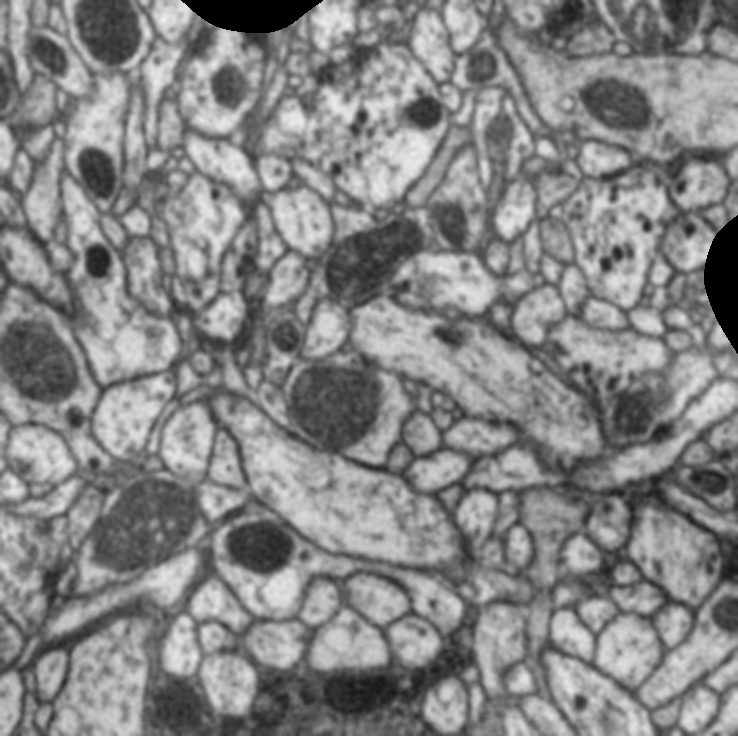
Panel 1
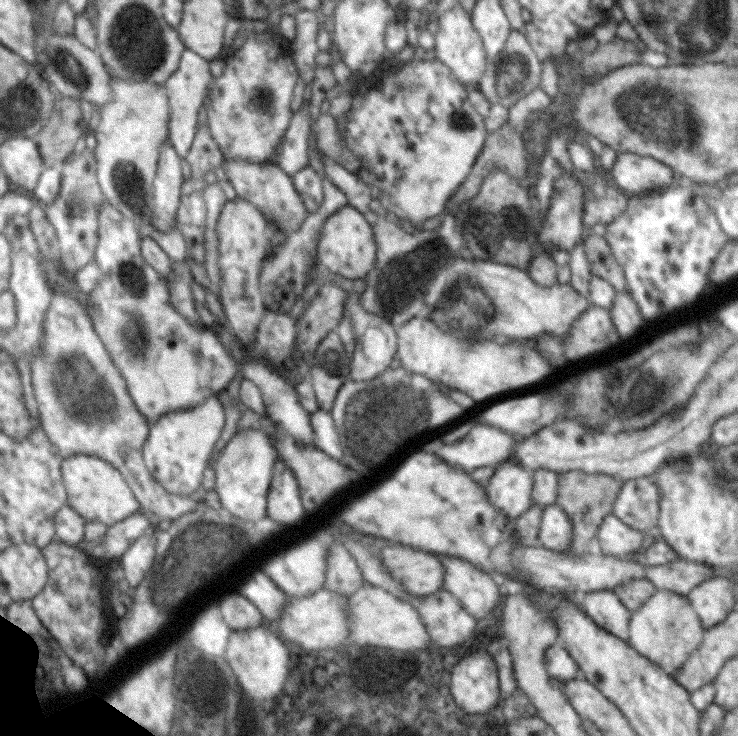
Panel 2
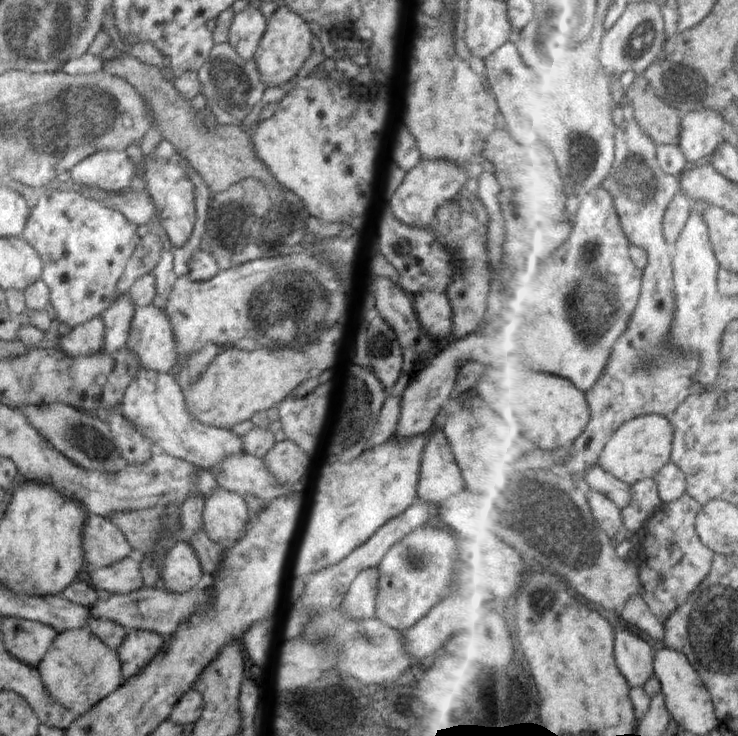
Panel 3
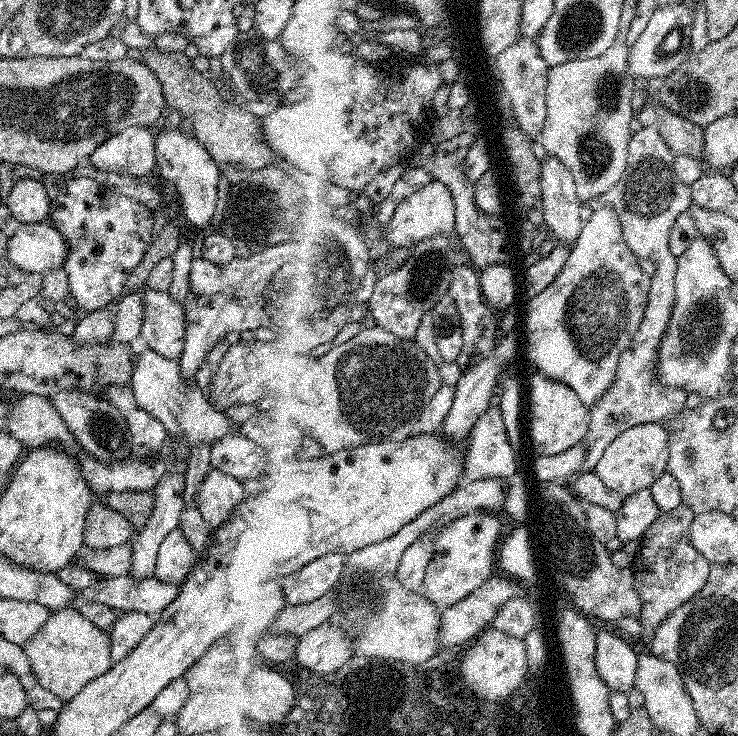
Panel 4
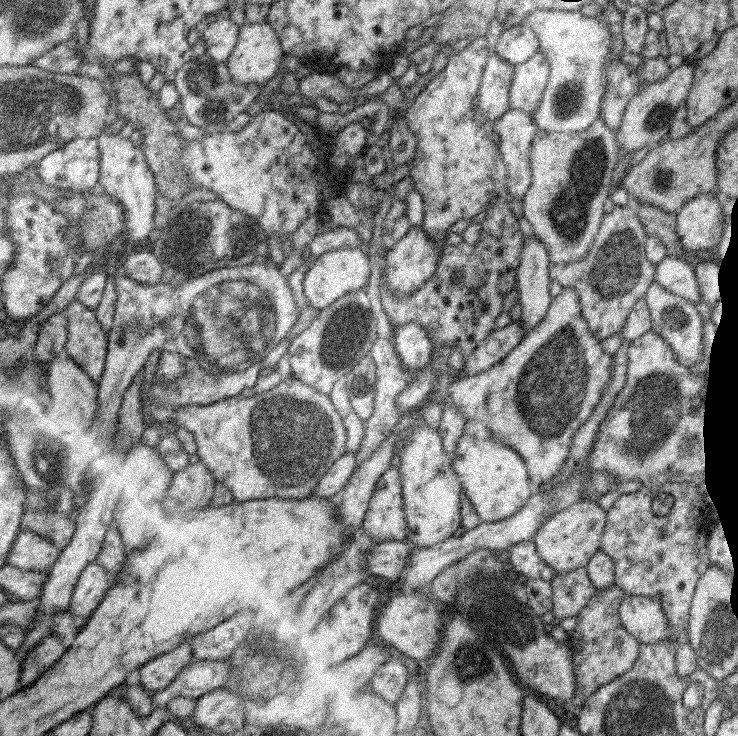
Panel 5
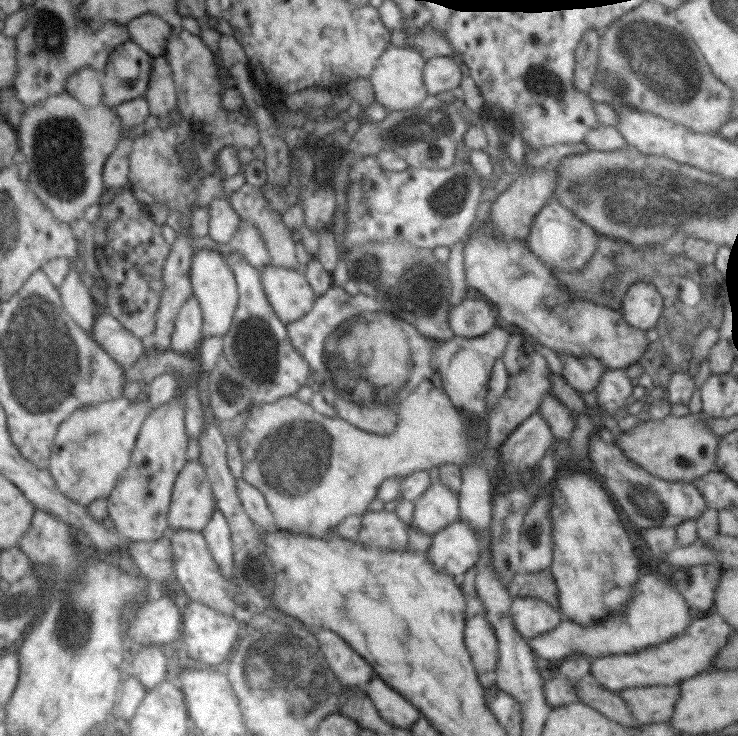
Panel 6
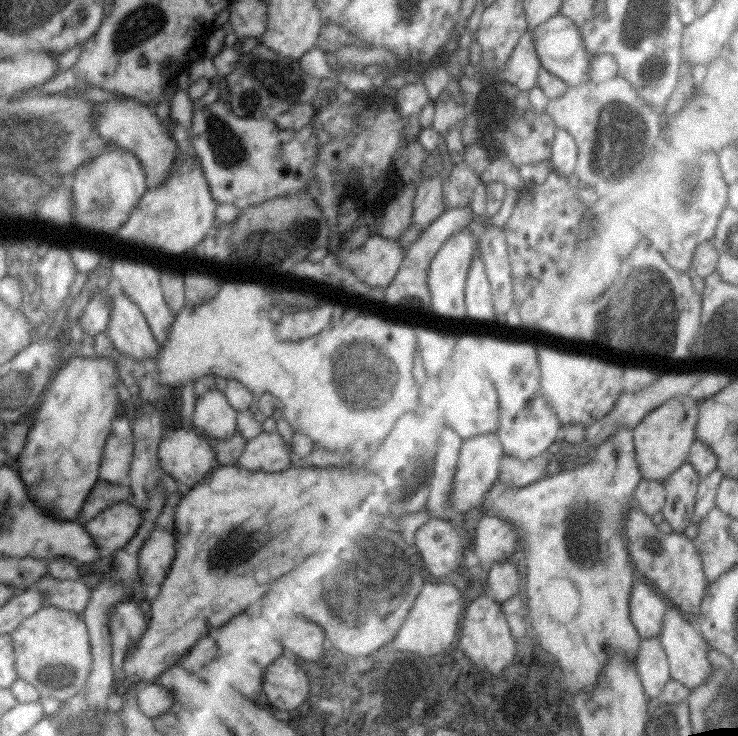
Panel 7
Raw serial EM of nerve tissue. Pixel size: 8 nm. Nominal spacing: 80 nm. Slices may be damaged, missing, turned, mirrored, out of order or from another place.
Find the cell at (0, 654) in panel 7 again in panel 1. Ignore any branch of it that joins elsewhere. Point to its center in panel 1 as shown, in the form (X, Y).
(698, 706)

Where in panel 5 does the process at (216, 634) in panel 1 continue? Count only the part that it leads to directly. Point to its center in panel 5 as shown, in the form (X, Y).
(390, 680)

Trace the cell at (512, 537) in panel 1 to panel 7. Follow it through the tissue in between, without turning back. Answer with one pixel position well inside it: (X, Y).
(157, 559)

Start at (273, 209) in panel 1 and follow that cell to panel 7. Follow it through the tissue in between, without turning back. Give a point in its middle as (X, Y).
(378, 262)

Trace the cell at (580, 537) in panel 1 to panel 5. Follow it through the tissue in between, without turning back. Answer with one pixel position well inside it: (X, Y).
(23, 585)

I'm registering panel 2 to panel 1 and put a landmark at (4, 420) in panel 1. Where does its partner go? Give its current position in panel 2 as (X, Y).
(55, 453)

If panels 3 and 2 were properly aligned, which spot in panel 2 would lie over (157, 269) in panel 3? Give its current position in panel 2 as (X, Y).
(588, 272)

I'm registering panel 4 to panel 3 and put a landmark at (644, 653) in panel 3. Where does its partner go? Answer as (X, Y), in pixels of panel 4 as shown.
(628, 665)

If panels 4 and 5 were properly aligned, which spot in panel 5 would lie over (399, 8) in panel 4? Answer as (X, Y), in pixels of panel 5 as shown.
(325, 69)

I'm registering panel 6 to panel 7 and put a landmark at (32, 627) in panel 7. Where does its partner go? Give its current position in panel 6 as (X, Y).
(599, 724)

